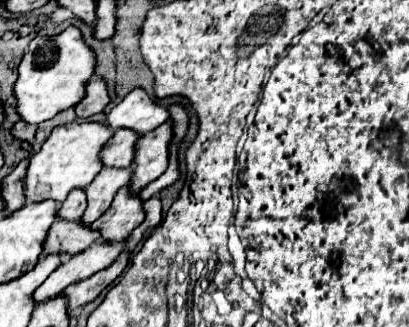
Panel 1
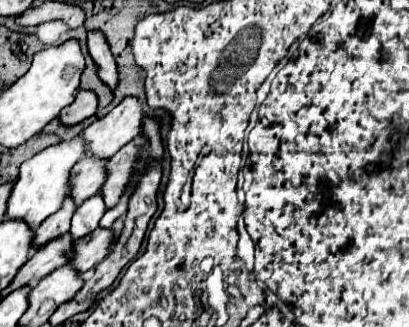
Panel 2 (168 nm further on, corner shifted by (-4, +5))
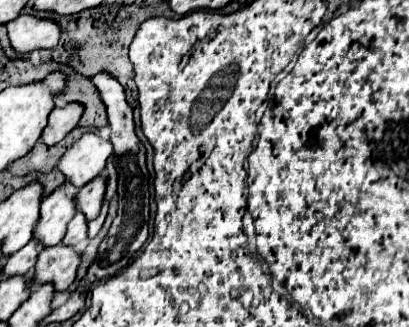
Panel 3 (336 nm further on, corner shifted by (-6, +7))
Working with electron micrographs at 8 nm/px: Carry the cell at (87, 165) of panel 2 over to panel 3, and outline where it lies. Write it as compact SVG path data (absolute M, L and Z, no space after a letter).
M70 181L56 187L44 201L40 209L40 225L36 225L34 237L40 237L42 245L58 245L66 233L70 219L76 213L76 193L70 195Z

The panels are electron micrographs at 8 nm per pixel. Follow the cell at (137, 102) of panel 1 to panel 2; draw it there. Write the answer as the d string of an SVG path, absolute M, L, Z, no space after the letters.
M126 97L106 117L94 121L82 131L82 139L86 141L86 155L110 159L140 133L142 119L144 115L140 101L136 97Z

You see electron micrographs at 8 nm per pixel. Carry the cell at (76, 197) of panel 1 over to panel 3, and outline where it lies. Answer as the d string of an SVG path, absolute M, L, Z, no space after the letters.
M36 237L30 239L20 251L16 251L14 255L8 257L8 261L4 263L4 277L10 277L10 275L28 275L28 273L32 273L40 249L42 249L40 239L36 239Z

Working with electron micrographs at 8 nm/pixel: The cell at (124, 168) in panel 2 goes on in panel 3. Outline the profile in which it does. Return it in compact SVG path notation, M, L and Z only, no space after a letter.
M100 173L100 175L94 177L90 183L86 183L84 187L78 189L78 195L76 195L78 211L84 211L84 215L86 215L90 221L96 219L98 213L100 213L100 209L102 209L104 195L106 195L106 183L108 183L106 173Z

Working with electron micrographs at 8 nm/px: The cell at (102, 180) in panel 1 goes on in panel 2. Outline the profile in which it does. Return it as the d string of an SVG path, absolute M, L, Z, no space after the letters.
M100 195L86 199L84 205L78 207L72 217L72 227L70 227L72 239L82 239L82 237L90 235L90 231L94 231L98 227L98 221L104 215L104 211L106 211L106 205Z

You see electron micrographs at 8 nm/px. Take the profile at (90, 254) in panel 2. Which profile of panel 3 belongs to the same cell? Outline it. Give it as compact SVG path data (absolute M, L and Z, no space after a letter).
M68 245L44 247L34 267L32 281L34 285L52 281L56 285L56 291L64 291L76 279L76 271L80 263L82 263L82 257L76 253L74 247L68 247Z

